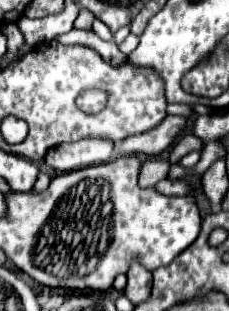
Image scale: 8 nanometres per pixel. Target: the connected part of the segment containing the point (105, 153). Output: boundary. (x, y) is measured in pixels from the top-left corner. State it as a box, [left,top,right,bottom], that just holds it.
[44,137,114,171]

